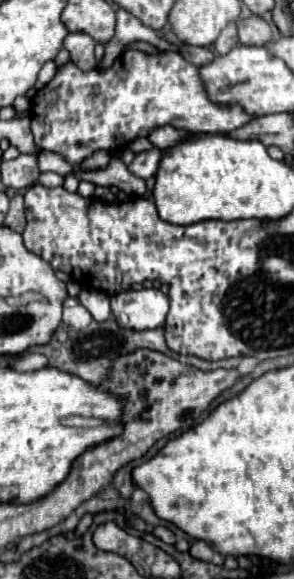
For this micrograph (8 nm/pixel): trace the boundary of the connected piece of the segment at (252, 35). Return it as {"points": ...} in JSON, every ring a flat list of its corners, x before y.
{"points":[[260,16,238,20,238,38,244,46,268,46,272,42,272,30]]}

